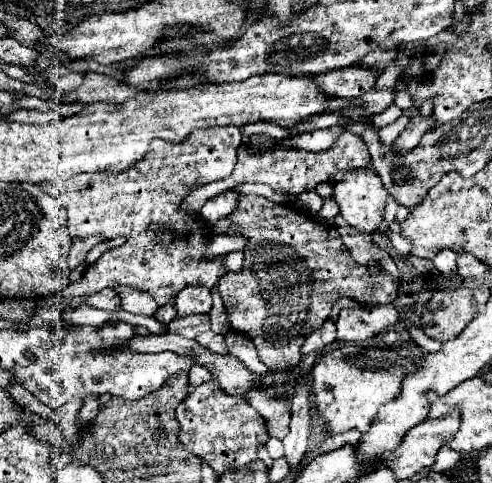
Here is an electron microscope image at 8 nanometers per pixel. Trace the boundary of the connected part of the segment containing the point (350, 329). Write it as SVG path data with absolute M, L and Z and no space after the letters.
M393 304L345 308L339 312L337 320L337 340L363 342L371 336L377 336L395 322L397 322L397 308Z

